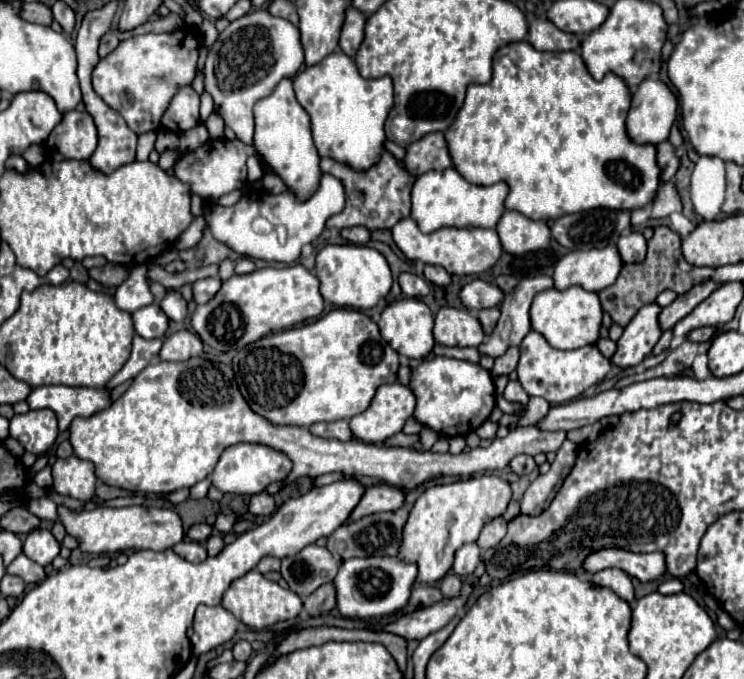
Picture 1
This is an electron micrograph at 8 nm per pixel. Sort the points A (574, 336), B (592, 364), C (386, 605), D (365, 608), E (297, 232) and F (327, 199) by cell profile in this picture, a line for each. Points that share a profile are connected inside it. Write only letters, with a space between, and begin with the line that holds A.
A
B
C D
E F

